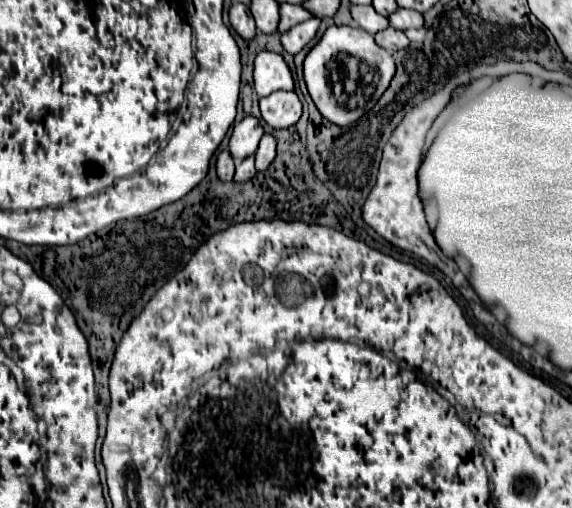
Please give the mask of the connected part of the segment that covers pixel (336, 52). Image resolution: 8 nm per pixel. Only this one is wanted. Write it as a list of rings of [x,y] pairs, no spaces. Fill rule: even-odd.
[[[330,26],[320,42],[304,58],[304,80],[308,94],[314,100],[318,112],[336,126],[348,126],[364,116],[388,88],[390,80],[394,78],[394,70],[394,58],[384,48],[380,48],[368,32],[352,26]],[[342,56],[358,60],[360,80],[356,88],[350,84],[352,90],[346,86],[346,64],[340,64]]]

